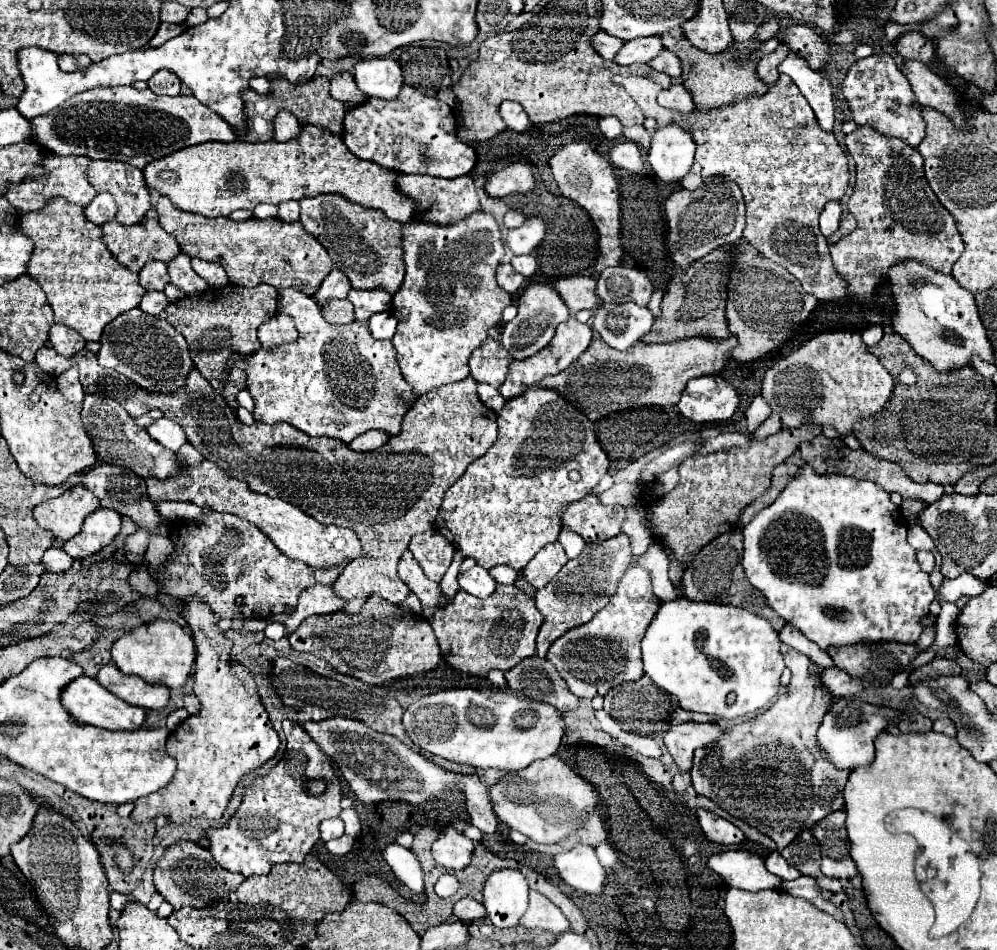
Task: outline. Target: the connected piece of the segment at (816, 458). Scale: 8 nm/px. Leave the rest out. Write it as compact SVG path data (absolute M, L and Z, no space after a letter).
M816 436L816 440L804 442L800 444L800 452L802 452L802 460L812 464L814 470L822 472L822 474L844 474L844 476L858 476L858 478L868 478L874 480L876 484L880 484L882 488L886 488L888 492L900 492L902 498L918 498L922 502L936 502L940 496L944 494L944 488L938 484L918 484L914 480L910 480L902 468L898 468L898 464L888 462L888 460L878 460L876 456L870 456L864 450L850 450L840 438L826 438L826 436Z

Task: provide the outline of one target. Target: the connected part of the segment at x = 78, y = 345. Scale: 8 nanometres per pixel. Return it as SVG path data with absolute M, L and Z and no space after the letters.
M54 324L50 328L50 342L52 342L52 348L66 358L80 352L86 344L82 338L78 338L78 332L62 324Z

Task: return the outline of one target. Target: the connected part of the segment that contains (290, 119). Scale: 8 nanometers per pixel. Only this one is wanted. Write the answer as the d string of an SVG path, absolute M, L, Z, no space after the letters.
M284 110L284 112L276 114L276 118L274 118L274 130L276 130L274 138L278 142L288 142L288 140L292 140L292 138L298 136L300 124L298 124L298 120L296 120L296 116L292 112Z

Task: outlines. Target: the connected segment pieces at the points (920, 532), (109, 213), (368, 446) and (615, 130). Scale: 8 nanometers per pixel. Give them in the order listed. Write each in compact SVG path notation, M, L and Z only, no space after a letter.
M919 525L909 527L907 540L915 550L932 551L935 548L932 538Z
M98 194L96 200L92 200L90 206L84 208L84 216L86 216L88 222L94 222L94 224L102 224L102 222L108 222L108 220L114 220L116 204L114 204L112 194Z
M370 430L366 434L360 434L354 442L350 442L348 446L352 450L358 450L358 452L364 452L364 450L374 450L378 446L384 444L384 440L390 438L390 434L384 434L384 432L378 432L378 430Z
M600 118L598 120L598 126L600 126L600 132L608 138L608 140L614 140L622 134L622 124L618 118Z

